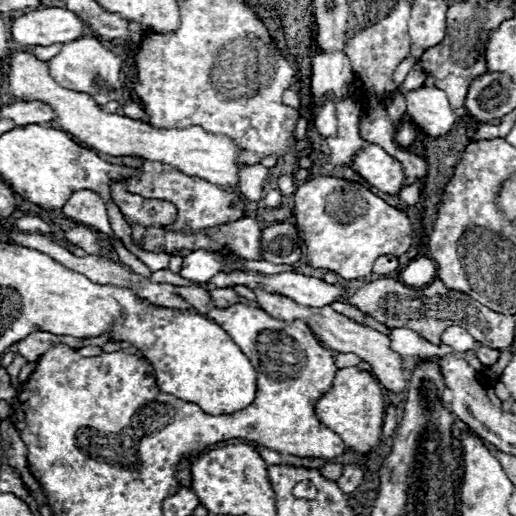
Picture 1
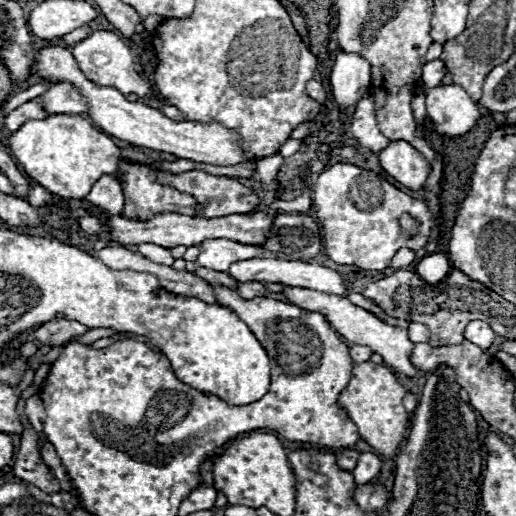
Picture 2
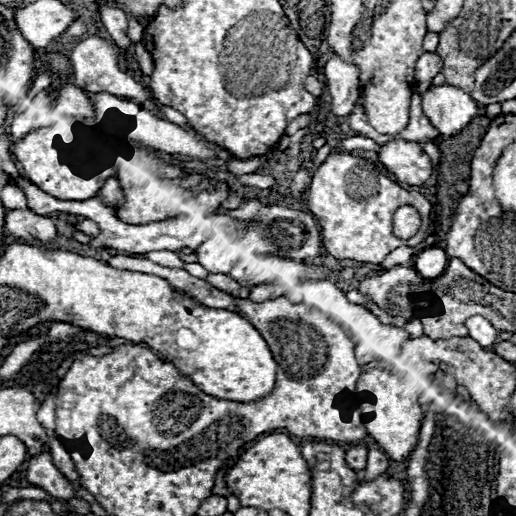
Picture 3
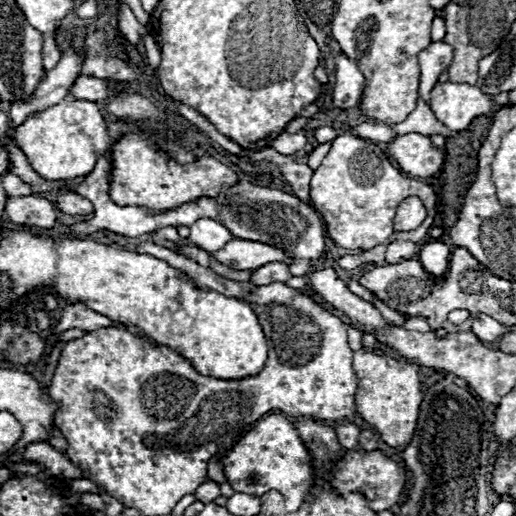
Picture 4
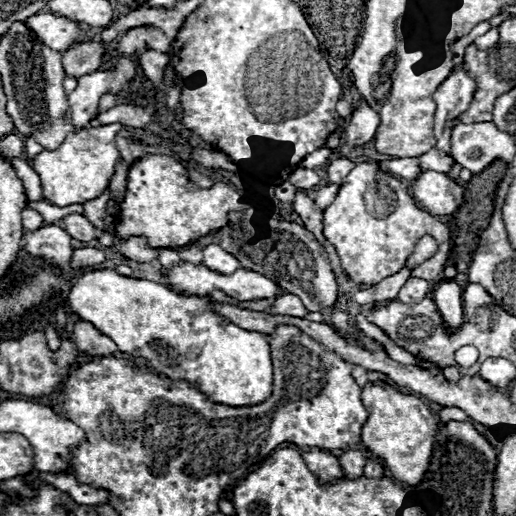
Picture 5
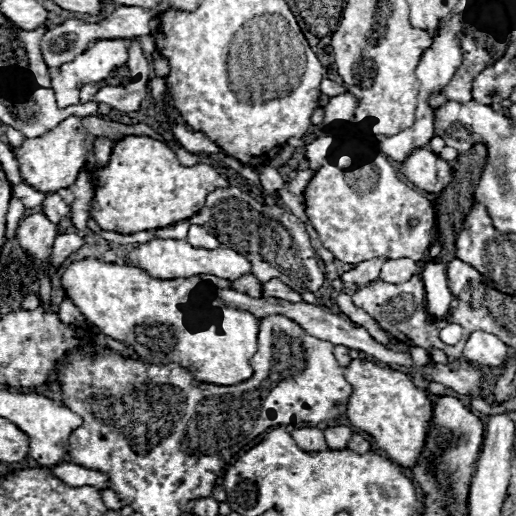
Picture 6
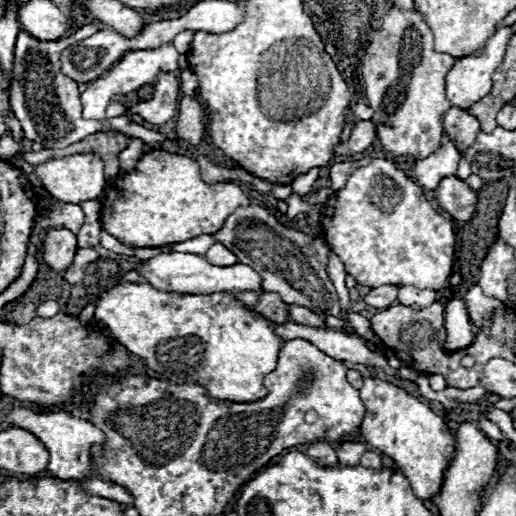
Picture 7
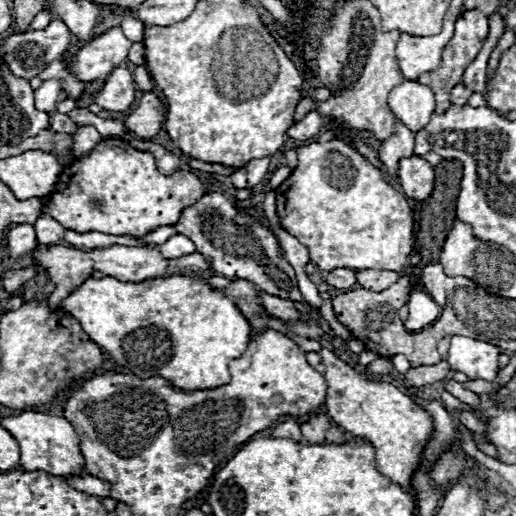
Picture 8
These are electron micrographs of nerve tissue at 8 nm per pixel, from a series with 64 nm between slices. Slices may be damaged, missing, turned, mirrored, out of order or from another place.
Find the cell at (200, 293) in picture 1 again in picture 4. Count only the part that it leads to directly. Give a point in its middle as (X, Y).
(143, 423)

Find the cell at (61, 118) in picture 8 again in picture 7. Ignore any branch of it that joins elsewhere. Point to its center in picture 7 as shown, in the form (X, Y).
(138, 68)

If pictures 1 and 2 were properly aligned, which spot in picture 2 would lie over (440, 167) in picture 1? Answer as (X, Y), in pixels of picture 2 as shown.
(460, 160)

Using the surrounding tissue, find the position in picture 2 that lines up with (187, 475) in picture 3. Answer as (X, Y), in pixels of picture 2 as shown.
(176, 470)

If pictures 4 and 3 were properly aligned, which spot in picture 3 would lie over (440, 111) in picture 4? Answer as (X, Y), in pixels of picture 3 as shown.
(434, 120)

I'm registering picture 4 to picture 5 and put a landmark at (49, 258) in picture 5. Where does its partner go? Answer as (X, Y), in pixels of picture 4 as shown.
(35, 232)

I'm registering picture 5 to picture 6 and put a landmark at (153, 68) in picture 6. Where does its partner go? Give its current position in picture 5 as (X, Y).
(172, 85)

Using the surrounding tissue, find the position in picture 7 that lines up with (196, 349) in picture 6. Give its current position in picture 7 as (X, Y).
(214, 367)

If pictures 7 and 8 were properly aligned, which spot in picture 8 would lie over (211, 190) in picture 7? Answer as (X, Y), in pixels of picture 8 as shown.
(167, 179)

